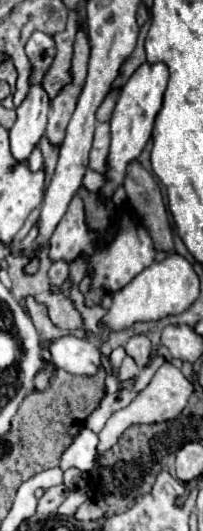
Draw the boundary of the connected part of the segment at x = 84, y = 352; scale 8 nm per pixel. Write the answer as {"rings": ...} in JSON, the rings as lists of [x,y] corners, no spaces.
{"rings":[[[64,335],[58,341],[50,343],[50,353],[54,365],[66,369],[68,373],[92,377],[102,367],[98,347],[88,339],[80,339],[76,335]]]}

